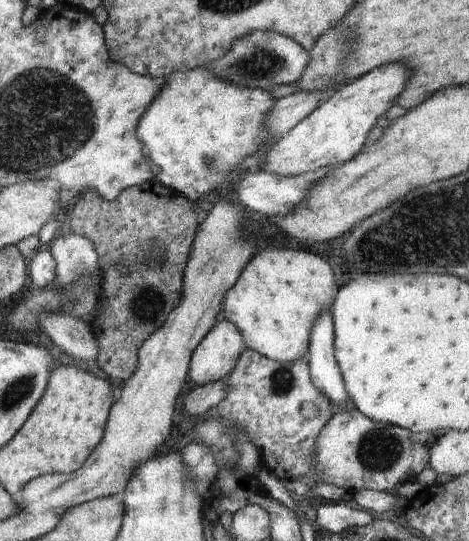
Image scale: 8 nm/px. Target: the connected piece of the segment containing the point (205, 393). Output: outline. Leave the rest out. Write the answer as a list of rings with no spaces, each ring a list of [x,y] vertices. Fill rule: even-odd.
[[[218,380],[202,387],[193,388],[182,403],[182,411],[192,417],[204,417],[212,407],[218,405],[226,395],[226,380]]]

